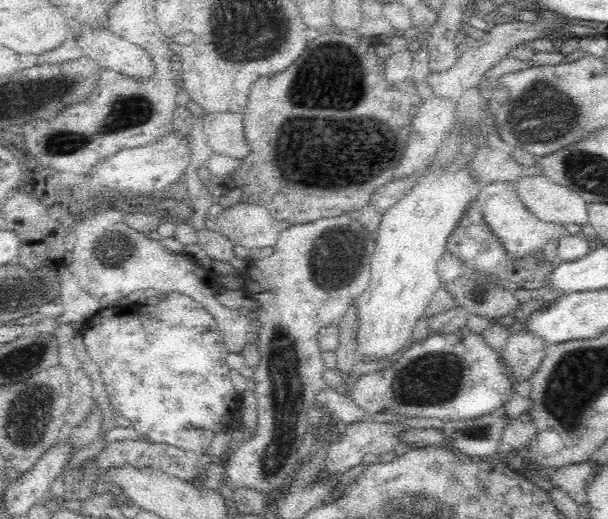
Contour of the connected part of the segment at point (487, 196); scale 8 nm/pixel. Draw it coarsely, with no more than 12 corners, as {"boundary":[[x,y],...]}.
{"boundary":[[512,185],[484,187],[486,226],[514,257],[544,249],[568,233],[534,218]]}

